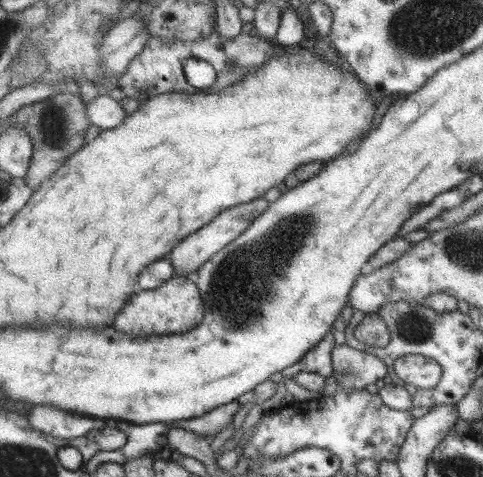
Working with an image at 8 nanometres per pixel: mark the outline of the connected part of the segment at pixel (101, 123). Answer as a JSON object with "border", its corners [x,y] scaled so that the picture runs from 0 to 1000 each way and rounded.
{"border":[[[207,195],[201,203],[182,212],[178,222],[184,256],[209,273],[226,273],[246,264],[263,243],[246,212],[234,208],[230,199],[222,201]]]}

